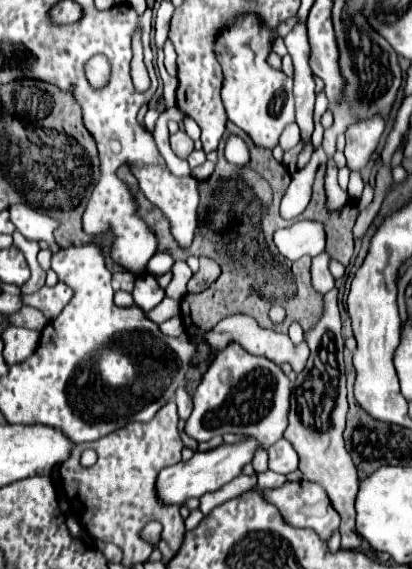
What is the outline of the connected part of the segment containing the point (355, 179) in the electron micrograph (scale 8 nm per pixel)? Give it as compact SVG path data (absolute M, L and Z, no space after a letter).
M351 172L349 177L349 183L347 187L352 200L358 200L362 196L362 190L364 190L364 182L362 182L362 176L360 172Z

